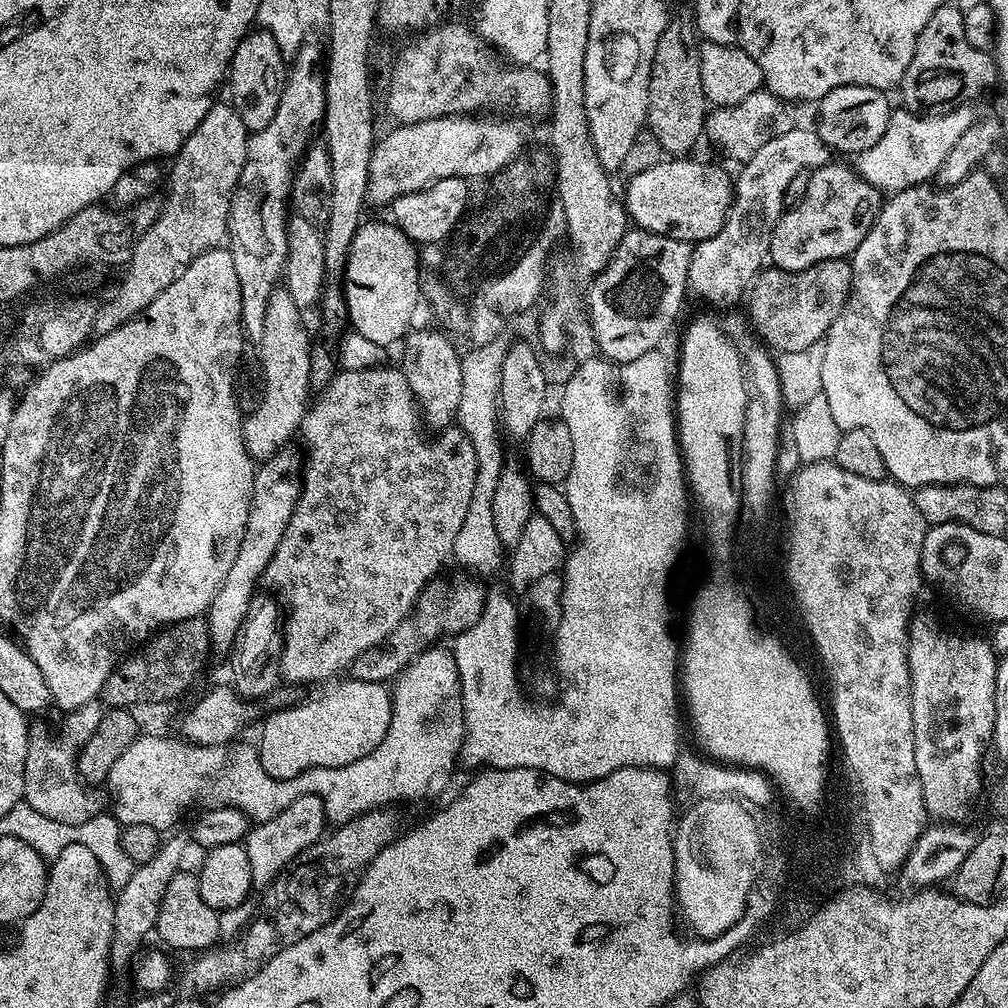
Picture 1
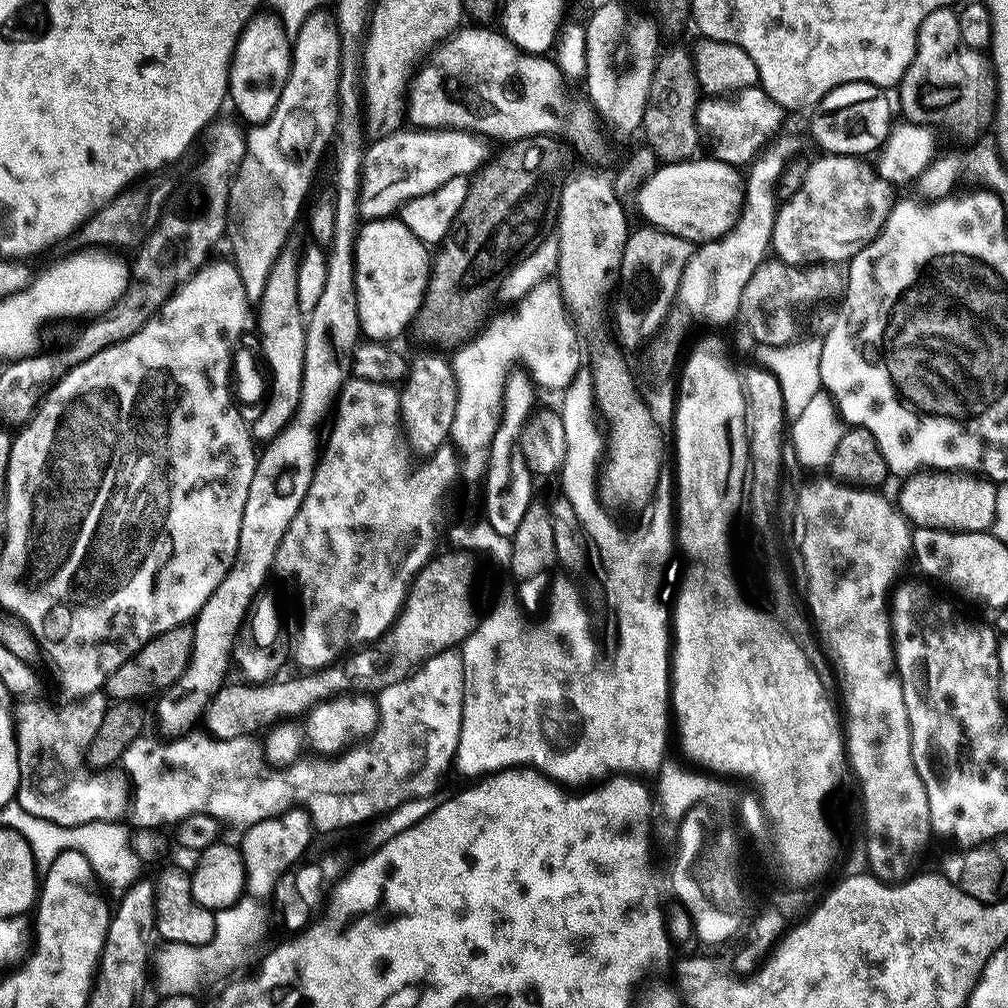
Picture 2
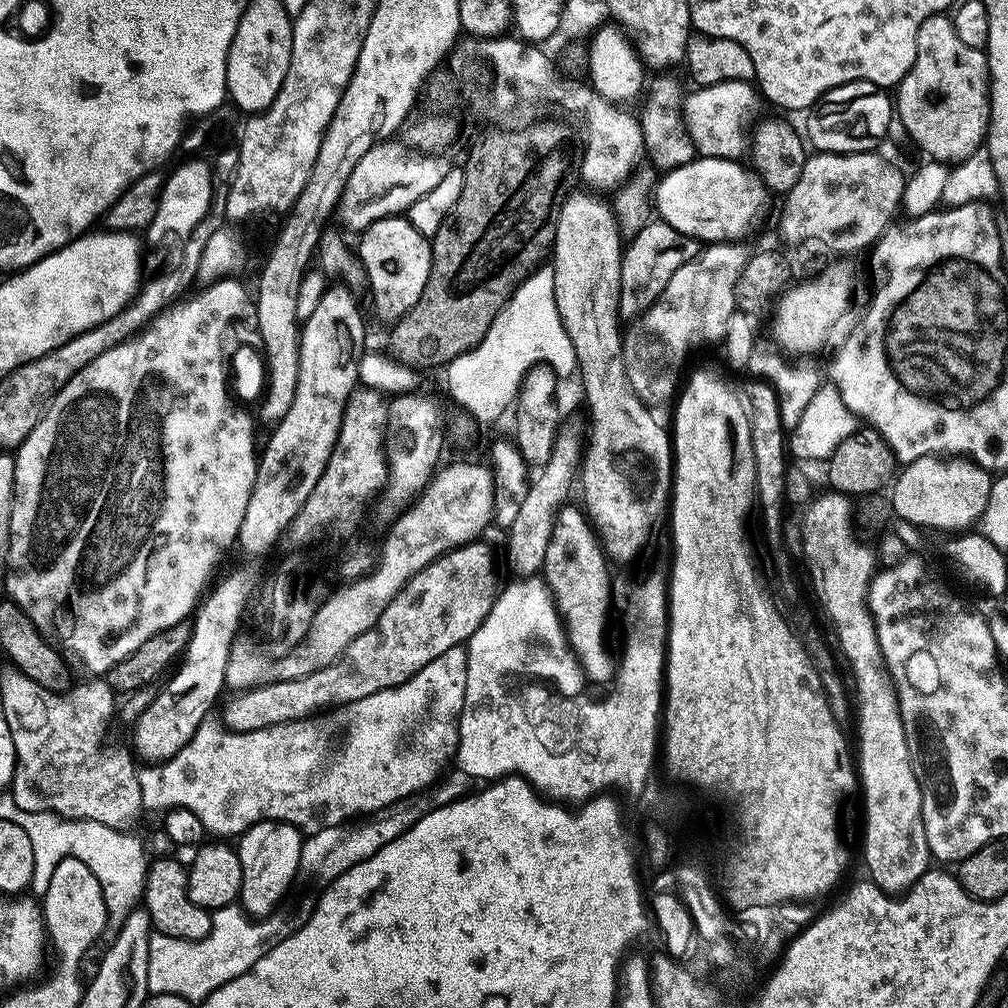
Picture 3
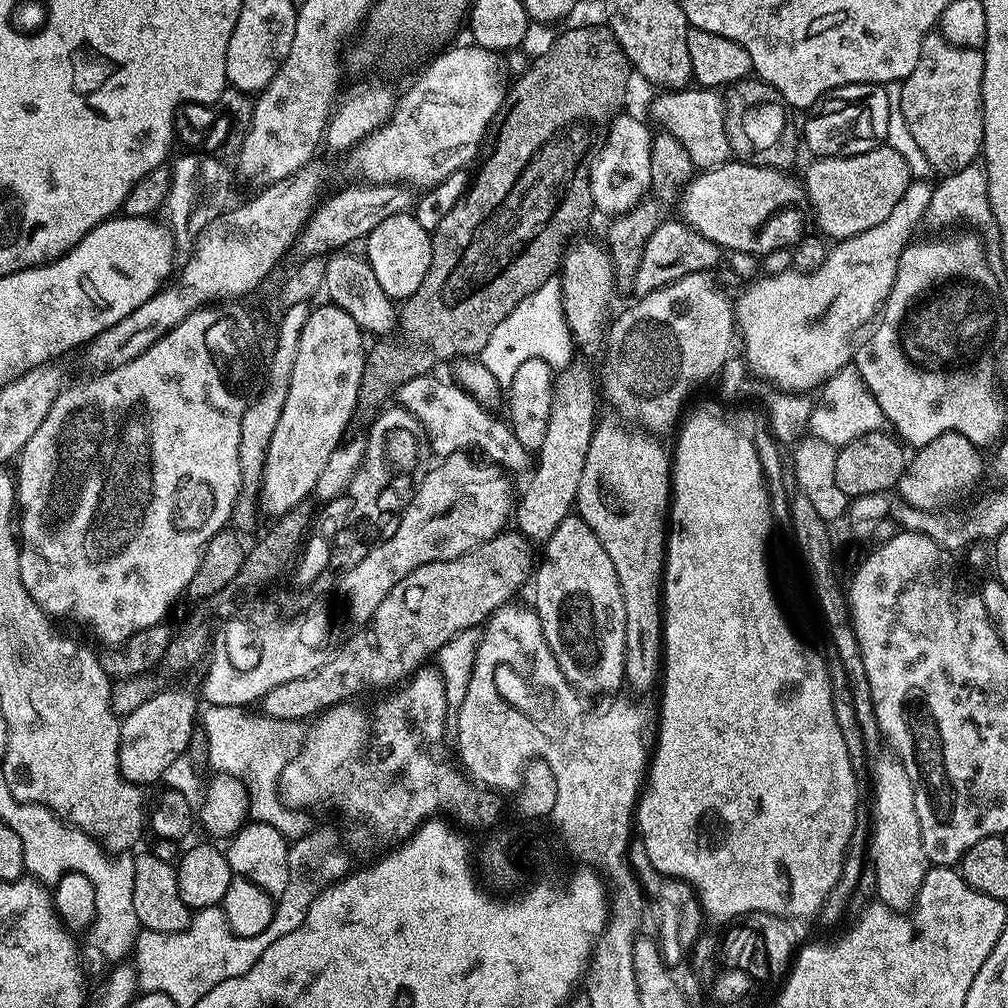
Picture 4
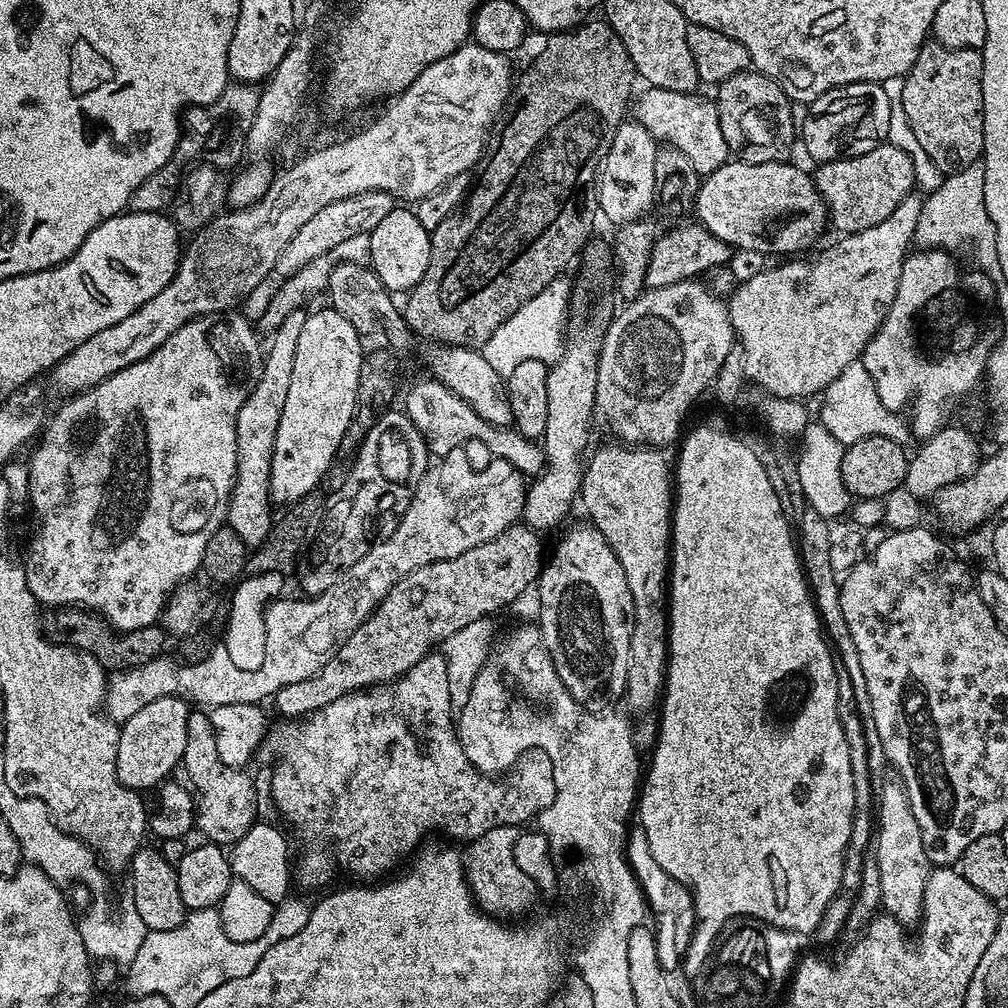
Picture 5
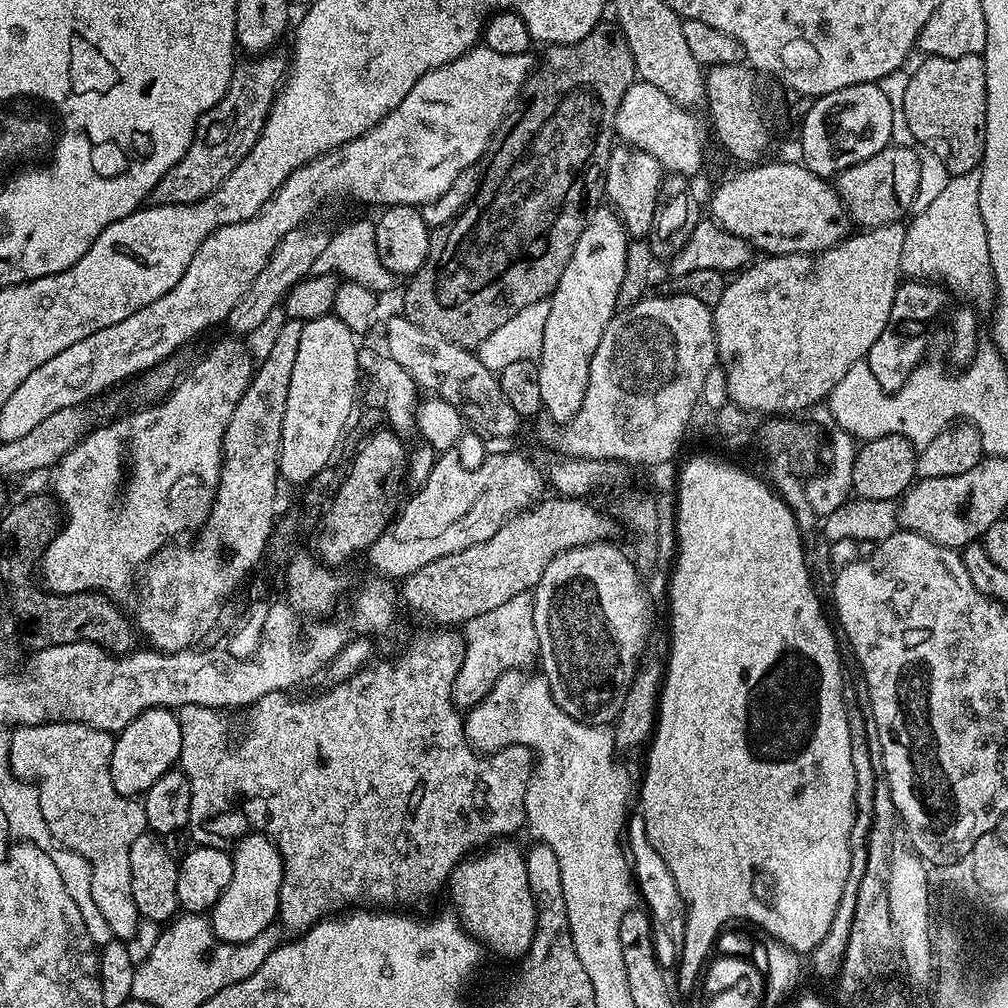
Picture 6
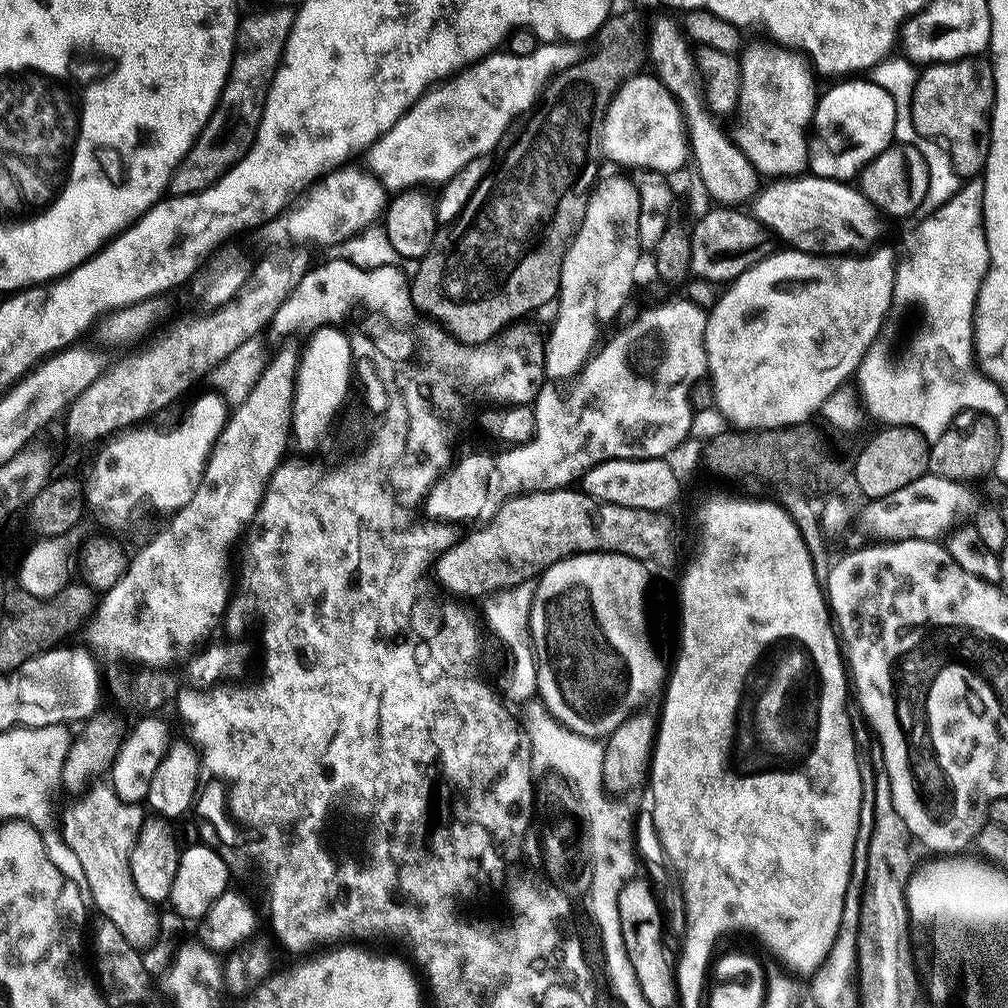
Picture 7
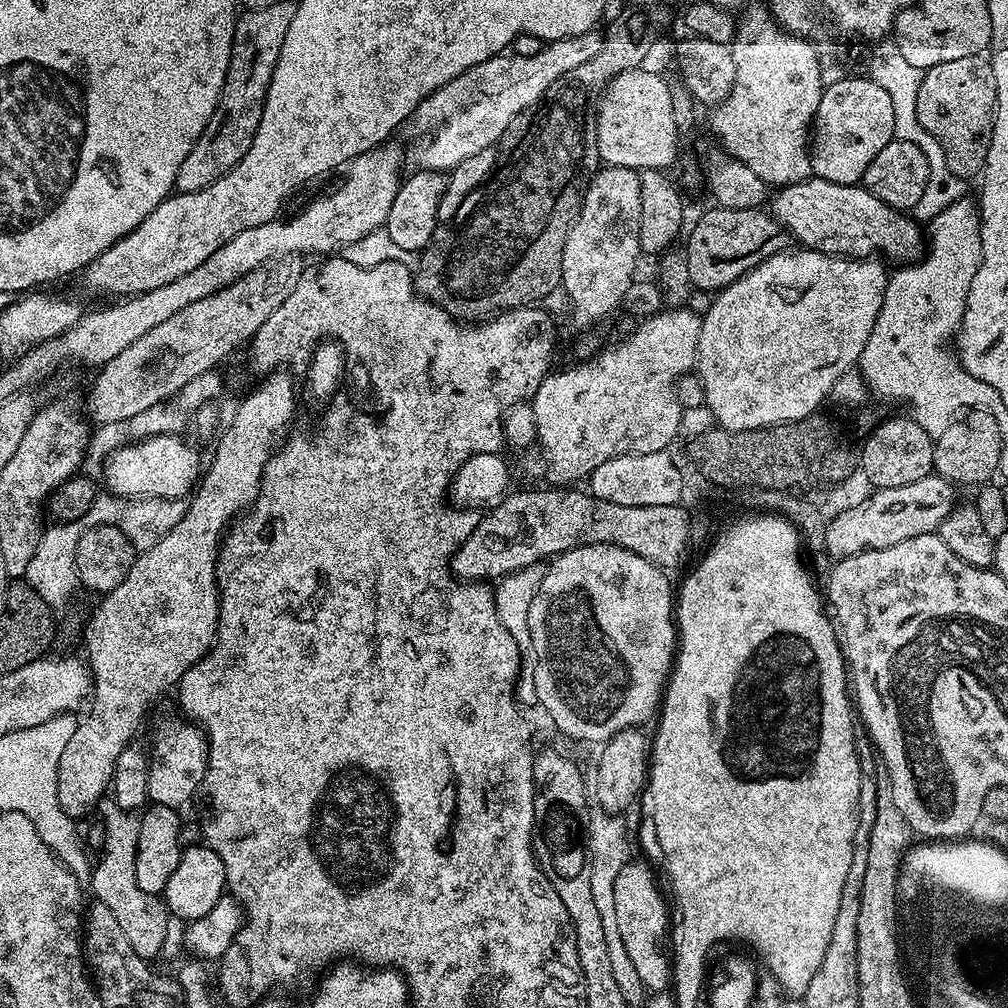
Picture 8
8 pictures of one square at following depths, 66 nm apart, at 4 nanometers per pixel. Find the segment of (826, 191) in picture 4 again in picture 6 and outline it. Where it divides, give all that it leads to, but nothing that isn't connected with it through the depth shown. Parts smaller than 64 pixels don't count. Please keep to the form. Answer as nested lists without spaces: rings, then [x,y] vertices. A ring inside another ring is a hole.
[[[889,146],[878,154],[866,158],[860,164],[850,166],[846,171],[835,177],[834,187],[848,209],[849,217],[861,225],[861,229],[882,227],[884,224],[903,221],[904,211],[907,213],[912,207],[915,195],[918,194],[920,153],[915,147]]]

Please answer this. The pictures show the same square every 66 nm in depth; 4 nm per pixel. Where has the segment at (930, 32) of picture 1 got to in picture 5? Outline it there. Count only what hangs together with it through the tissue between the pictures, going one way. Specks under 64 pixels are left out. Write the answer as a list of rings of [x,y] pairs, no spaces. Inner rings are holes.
[[[935,42],[920,47],[914,66],[904,77],[902,109],[919,145],[943,174],[962,171],[981,159],[984,150],[984,57],[975,48],[947,48]]]

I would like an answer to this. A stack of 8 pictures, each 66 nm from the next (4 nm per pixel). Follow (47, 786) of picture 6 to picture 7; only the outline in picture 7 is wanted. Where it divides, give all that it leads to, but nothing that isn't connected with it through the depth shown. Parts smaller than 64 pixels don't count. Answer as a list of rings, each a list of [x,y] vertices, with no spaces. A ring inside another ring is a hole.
[[[107,783],[95,784],[91,785],[93,788],[85,796],[78,797],[65,810],[58,831],[66,846],[78,854],[78,862],[82,862],[82,874],[86,874],[92,895],[91,903],[94,908],[96,904],[101,912],[99,915],[114,922],[126,942],[144,950],[157,941],[161,915],[157,905],[138,894],[138,886],[134,886],[134,874],[130,874],[130,854],[134,850],[138,830],[142,830],[146,812],[140,804],[122,802],[122,798],[118,798],[118,794]]]

